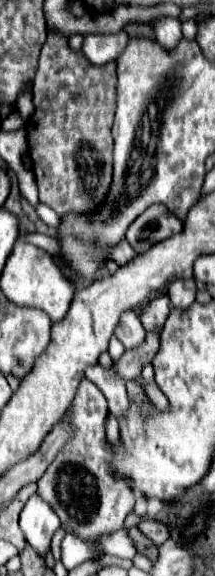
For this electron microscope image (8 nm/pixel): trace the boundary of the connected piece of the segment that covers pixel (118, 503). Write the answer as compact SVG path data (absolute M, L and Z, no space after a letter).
M82 379L69 413L75 425L75 437L57 453L55 461L39 479L37 489L39 495L53 507L57 517L67 523L67 529L89 543L97 543L103 535L119 531L137 499L137 493L131 485L127 485L127 479L117 477L113 471L113 449L105 433L108 415L108 403L103 393L89 379Z

